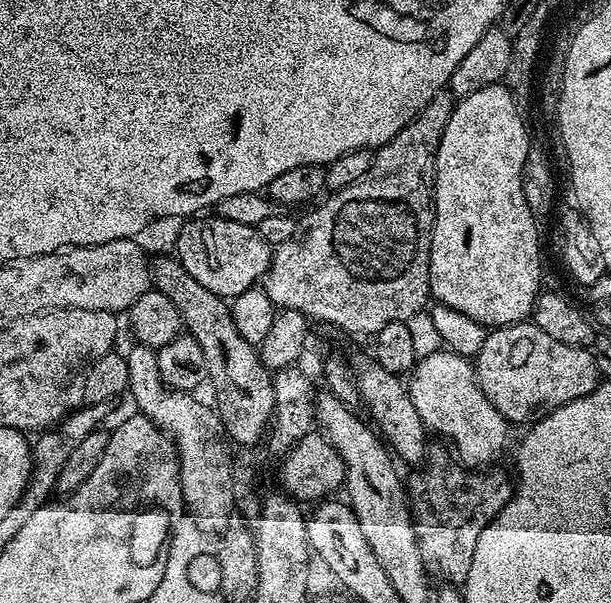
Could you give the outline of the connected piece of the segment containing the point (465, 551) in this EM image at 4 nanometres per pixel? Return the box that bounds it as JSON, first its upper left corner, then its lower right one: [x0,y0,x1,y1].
[405,458,513,585]

